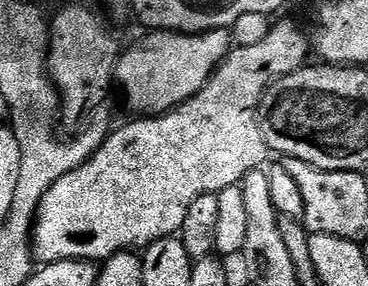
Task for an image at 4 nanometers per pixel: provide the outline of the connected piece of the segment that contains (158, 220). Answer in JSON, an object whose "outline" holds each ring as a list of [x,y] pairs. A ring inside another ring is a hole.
{"outline":[[[280,21],[261,41],[256,41],[253,45],[238,44],[231,50],[228,56],[219,66],[209,81],[204,84],[202,89],[193,95],[184,104],[176,106],[167,113],[159,115],[144,115],[138,121],[132,121],[129,125],[124,125],[121,129],[116,129],[113,133],[109,132],[105,136],[104,141],[96,148],[96,153],[87,161],[82,163],[82,167],[78,167],[74,171],[70,171],[66,175],[62,175],[62,179],[58,179],[58,183],[54,183],[50,187],[50,191],[46,191],[46,195],[42,195],[40,206],[36,208],[36,219],[32,226],[32,256],[41,266],[50,263],[58,263],[59,261],[90,261],[93,263],[103,263],[108,257],[114,256],[116,253],[125,251],[143,251],[148,246],[153,245],[158,239],[166,239],[179,234],[182,223],[186,223],[186,214],[190,212],[190,203],[194,203],[194,199],[198,199],[202,195],[210,195],[211,193],[221,193],[226,187],[234,187],[243,181],[246,175],[257,172],[261,168],[260,165],[267,157],[270,157],[270,150],[266,139],[262,135],[262,127],[260,126],[260,100],[264,98],[264,93],[278,79],[282,79],[286,75],[290,75],[294,71],[305,68],[309,64],[308,49],[310,53],[310,37],[303,33],[298,26],[292,21]]]}

